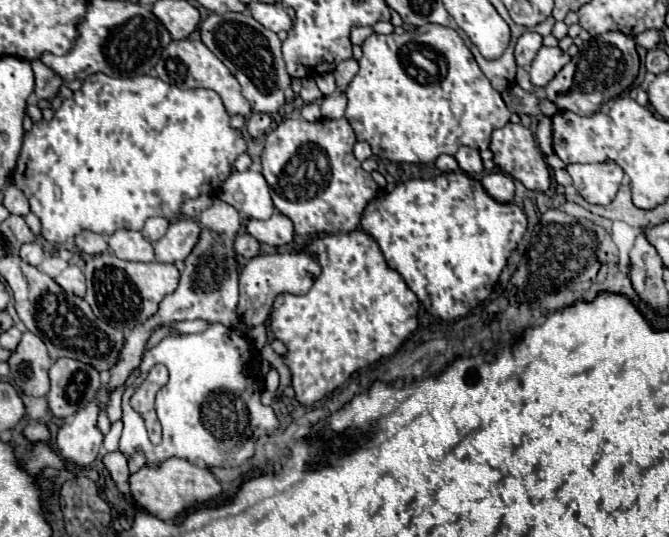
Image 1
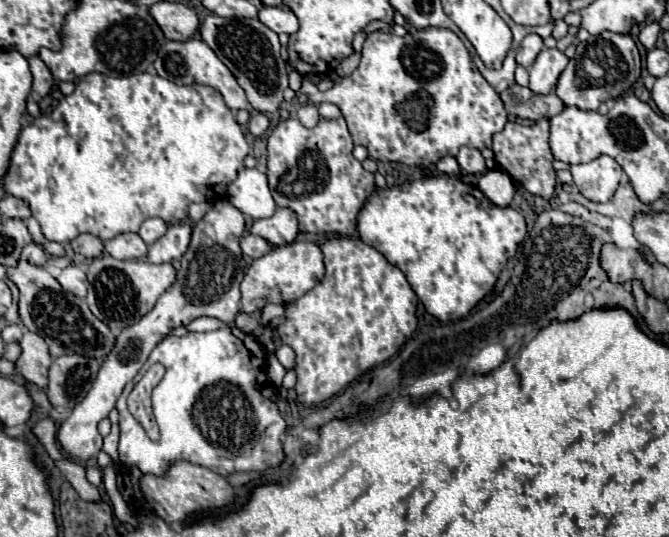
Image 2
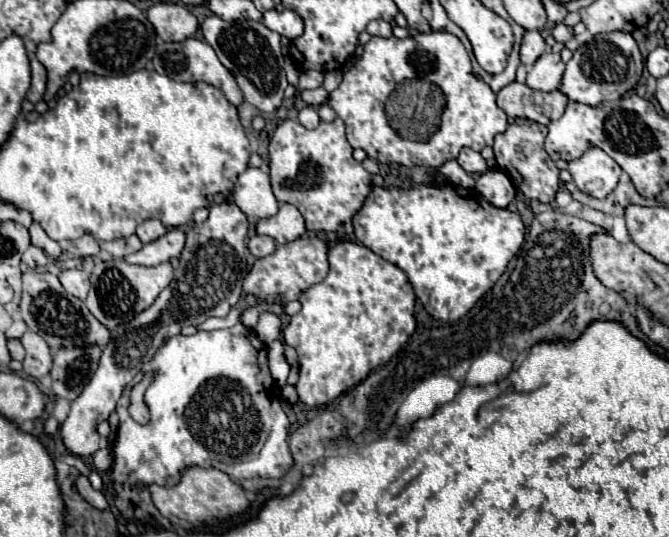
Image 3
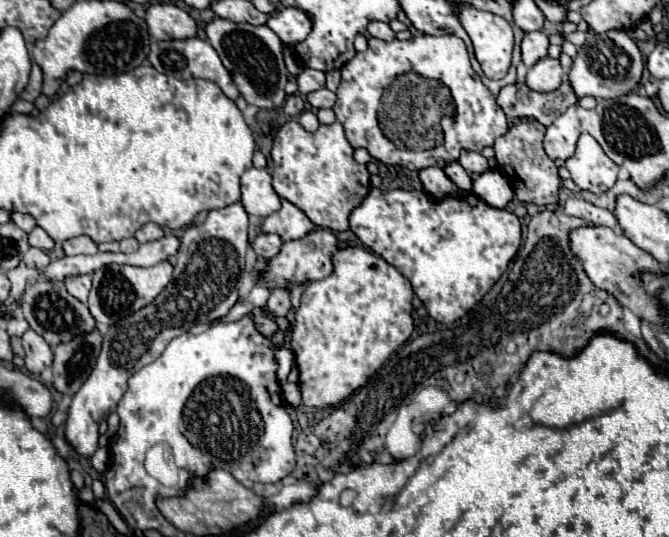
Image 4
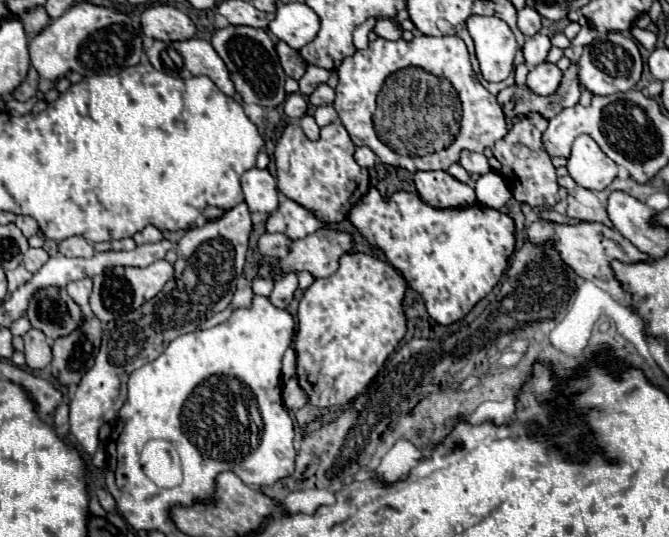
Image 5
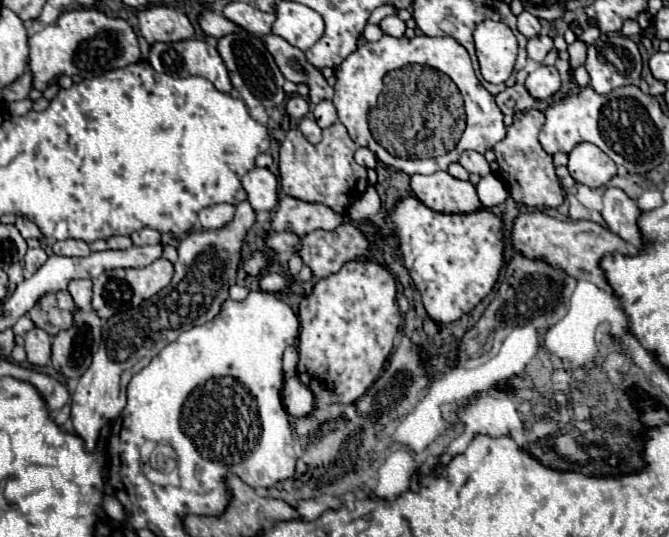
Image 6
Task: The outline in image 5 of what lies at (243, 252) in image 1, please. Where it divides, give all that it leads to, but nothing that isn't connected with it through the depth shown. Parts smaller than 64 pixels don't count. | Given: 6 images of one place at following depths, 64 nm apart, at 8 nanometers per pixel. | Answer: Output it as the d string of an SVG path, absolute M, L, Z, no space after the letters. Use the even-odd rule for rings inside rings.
M262 234L258 240L258 248L264 256L270 258L284 258L290 248L290 238L284 234Z

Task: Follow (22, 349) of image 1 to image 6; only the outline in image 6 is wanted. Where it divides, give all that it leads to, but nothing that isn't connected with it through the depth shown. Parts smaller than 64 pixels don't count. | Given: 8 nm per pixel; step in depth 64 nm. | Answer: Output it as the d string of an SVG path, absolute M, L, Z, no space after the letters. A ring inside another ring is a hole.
M32 328L26 336L26 354L28 354L28 362L34 366L46 366L50 362L50 334L44 332L42 328Z

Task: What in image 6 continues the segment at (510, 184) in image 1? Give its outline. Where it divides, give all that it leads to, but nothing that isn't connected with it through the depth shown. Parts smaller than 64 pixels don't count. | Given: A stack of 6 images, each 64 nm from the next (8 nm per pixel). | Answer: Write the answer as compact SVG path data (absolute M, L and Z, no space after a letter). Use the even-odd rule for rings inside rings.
M488 174L488 176L480 178L476 190L478 190L480 202L482 202L484 206L496 206L496 204L502 204L502 202L508 198L506 186L502 184L502 180L500 180L496 174Z

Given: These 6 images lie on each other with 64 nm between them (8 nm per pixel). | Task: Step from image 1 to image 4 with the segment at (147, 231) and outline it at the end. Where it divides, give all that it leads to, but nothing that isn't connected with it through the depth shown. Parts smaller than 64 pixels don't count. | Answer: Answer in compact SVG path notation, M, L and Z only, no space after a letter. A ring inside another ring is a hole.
M144 224L144 226L136 232L136 240L138 240L140 244L150 242L150 240L158 240L158 238L162 238L162 236L164 236L164 232L162 232L162 228L160 228L158 224Z

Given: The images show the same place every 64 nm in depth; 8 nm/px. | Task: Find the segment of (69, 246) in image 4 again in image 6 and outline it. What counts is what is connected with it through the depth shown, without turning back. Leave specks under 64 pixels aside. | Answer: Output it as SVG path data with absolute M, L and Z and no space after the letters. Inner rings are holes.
M64 240L64 242L54 242L52 246L54 254L58 256L88 256L90 248L84 240Z

